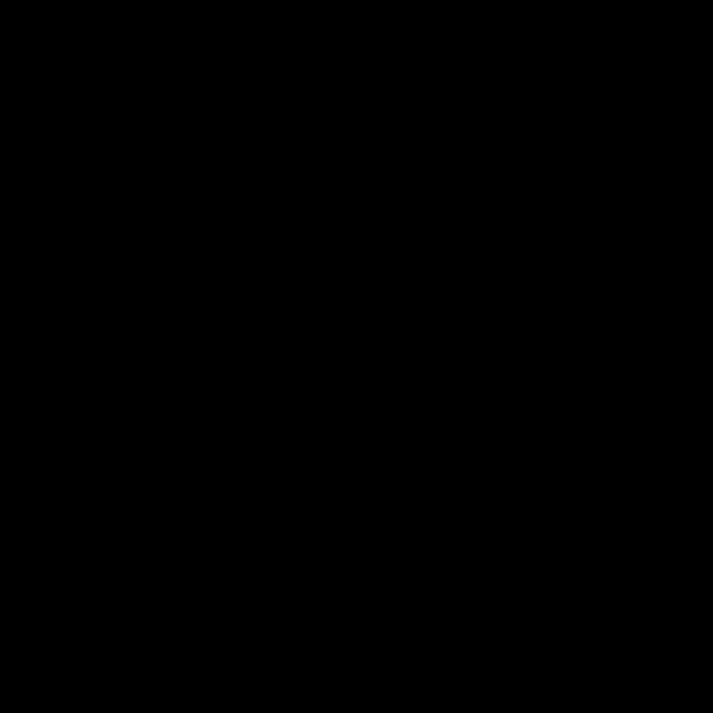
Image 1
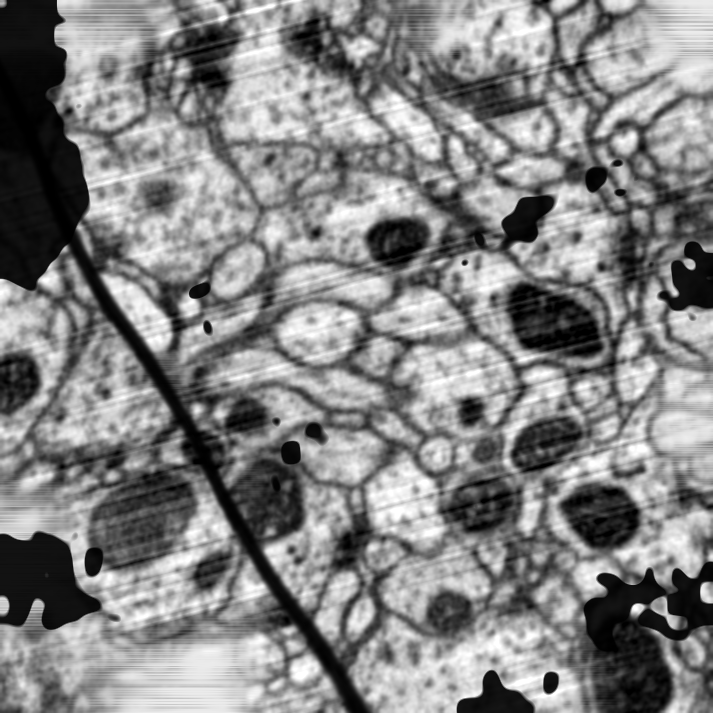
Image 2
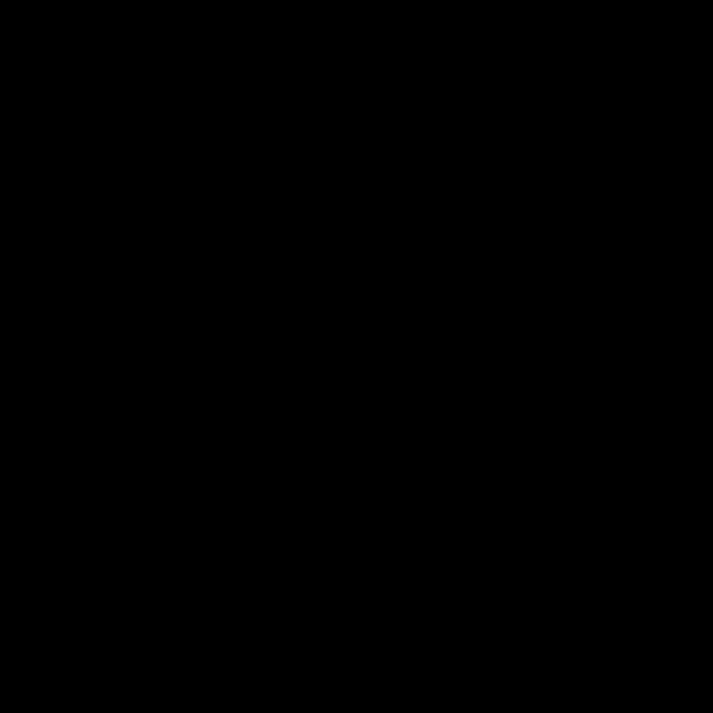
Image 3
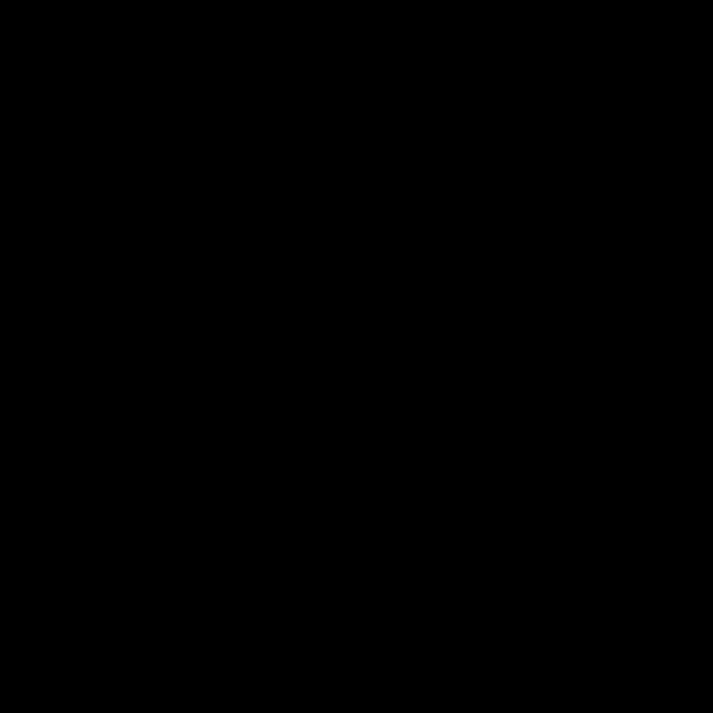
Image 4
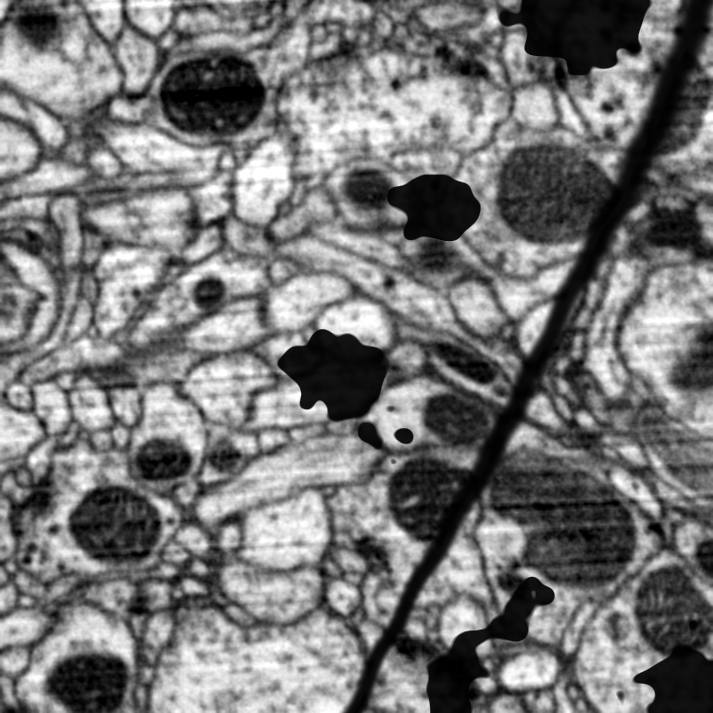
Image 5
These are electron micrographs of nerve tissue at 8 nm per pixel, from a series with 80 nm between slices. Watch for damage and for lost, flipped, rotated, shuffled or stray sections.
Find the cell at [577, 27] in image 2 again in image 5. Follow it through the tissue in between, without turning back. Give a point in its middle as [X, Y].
[138, 57]

